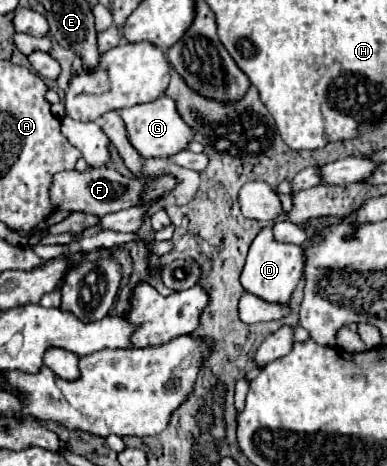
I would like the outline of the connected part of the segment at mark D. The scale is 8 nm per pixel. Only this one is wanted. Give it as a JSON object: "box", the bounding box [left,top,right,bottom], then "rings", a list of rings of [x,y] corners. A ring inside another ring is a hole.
{"box":[240,227,304,303],"rings":[[[264,227],[250,245],[240,283],[248,293],[264,301],[288,303],[302,273],[304,273],[304,249],[300,245],[288,245],[288,243],[276,241],[272,227]]]}

